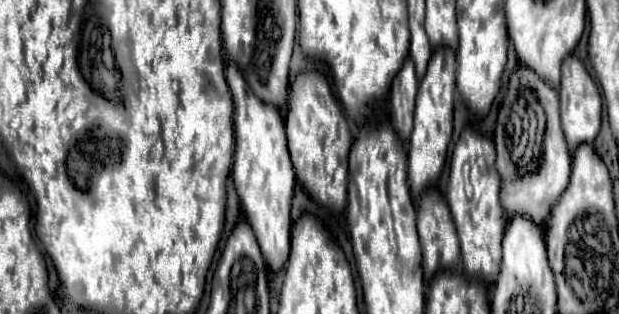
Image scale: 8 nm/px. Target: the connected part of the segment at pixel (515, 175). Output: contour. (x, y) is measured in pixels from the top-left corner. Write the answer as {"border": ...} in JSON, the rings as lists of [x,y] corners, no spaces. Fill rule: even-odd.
{"border":[[[519,67],[517,73],[513,73],[511,81],[515,81],[513,85],[523,85],[519,89],[523,91],[531,91],[541,87],[539,93],[539,103],[545,109],[547,115],[547,129],[545,129],[545,141],[543,141],[543,159],[541,159],[541,167],[537,173],[527,173],[527,175],[519,175],[517,167],[513,167],[513,163],[509,165],[509,149],[505,143],[505,117],[501,115],[497,121],[497,129],[495,129],[495,145],[497,145],[497,171],[501,175],[501,205],[505,209],[505,213],[509,217],[529,217],[535,225],[543,225],[551,213],[551,207],[555,205],[555,201],[561,197],[561,193],[567,189],[569,185],[569,173],[571,173],[571,155],[563,137],[563,129],[561,129],[561,117],[559,117],[559,97],[557,91],[553,87],[549,87],[545,81],[541,81],[535,73],[531,73],[525,67]]]}

